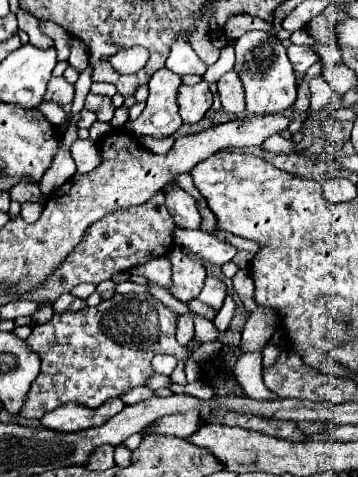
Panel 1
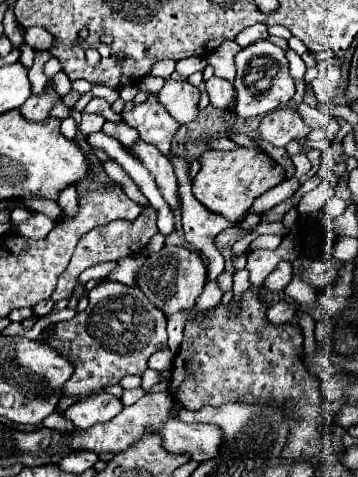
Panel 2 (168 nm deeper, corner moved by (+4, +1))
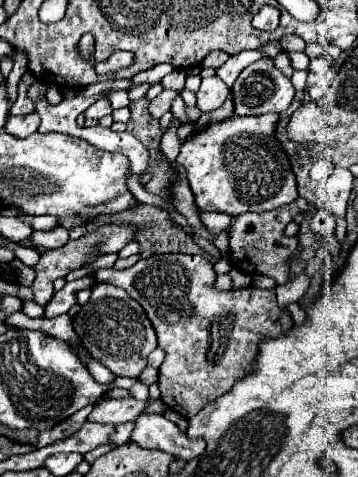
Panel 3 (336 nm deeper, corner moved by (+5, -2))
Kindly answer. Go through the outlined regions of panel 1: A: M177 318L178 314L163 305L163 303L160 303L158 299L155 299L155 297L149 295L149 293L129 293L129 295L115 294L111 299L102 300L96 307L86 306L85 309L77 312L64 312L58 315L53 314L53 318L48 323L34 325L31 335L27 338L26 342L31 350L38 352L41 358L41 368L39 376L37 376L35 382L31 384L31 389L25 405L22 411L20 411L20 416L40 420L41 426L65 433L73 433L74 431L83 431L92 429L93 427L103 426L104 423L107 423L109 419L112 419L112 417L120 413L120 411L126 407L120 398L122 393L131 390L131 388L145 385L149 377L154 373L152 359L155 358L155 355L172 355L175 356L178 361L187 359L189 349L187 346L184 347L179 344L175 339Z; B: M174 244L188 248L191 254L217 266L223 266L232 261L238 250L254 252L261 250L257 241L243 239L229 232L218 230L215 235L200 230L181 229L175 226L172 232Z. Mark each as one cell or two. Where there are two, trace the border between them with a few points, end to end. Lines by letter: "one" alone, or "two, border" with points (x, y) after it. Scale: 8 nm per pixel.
A: two, border (119, 398), (108, 398), (96, 407), (80, 402), (64, 402), (39, 419)
B: two, border (214, 235), (229, 242), (238, 249)

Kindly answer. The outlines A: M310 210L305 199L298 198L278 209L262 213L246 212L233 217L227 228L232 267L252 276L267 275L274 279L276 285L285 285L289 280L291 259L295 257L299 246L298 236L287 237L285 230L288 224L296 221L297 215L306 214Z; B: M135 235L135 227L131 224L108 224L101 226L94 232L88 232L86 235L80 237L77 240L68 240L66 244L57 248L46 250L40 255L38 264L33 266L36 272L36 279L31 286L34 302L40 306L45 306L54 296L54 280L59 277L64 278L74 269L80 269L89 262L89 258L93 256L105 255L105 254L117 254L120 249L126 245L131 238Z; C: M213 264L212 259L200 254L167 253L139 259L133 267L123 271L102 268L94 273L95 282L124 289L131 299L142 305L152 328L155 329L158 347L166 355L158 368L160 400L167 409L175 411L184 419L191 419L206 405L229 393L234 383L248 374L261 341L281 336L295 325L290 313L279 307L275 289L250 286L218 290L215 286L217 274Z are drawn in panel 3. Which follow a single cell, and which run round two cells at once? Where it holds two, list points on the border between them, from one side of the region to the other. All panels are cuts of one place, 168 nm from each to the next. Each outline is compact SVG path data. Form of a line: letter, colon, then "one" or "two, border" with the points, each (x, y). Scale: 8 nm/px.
A: one
B: one
C: one

